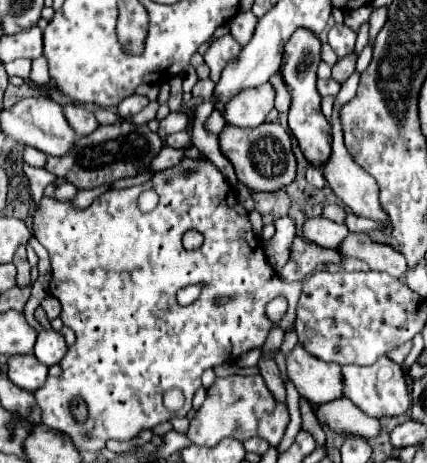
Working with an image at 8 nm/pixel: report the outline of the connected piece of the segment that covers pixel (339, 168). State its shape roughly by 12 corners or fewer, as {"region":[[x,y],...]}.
{"region":[[359,73],[335,97],[333,153],[323,175],[359,217],[389,225],[379,185],[343,145],[339,111],[355,97]]}

